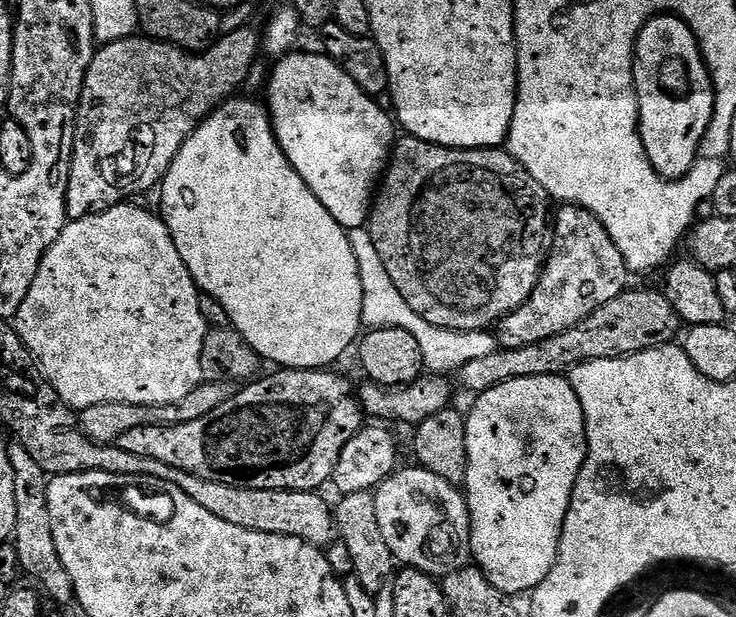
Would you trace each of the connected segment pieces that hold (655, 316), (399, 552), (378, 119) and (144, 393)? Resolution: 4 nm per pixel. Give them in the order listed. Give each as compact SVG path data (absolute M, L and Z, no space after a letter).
M634 288L606 302L606 306L594 310L594 314L590 314L585 320L570 326L570 330L562 330L562 334L542 338L542 342L521 348L497 346L494 354L485 354L483 358L474 358L474 362L466 362L466 366L459 370L458 379L472 394L479 394L494 386L502 386L502 382L510 382L514 378L558 376L591 360L613 360L619 356L632 356L635 352L673 343L682 332L678 310L670 304L663 291Z
M419 466L401 467L375 489L382 538L403 567L437 578L467 567L472 560L472 516L467 495L455 484Z
M300 51L284 56L268 80L266 106L277 139L334 219L345 230L365 227L398 136L397 125L331 56Z
M136 202L116 204L104 212L95 212L81 220L69 220L62 234L50 246L50 250L42 258L38 266L38 274L34 278L34 286L30 286L30 294L26 302L18 310L14 318L14 327L22 342L30 350L30 354L40 365L40 371L54 386L61 400L73 410L83 410L90 406L98 406L102 402L126 402L138 406L158 406L159 404L177 404L190 394L204 380L202 374L202 346L210 325L202 314L200 305L201 291L196 287L190 270L186 270L186 262L182 262L182 254L178 254L178 246L174 246L174 238L164 225L163 219L155 211L147 212L139 208Z

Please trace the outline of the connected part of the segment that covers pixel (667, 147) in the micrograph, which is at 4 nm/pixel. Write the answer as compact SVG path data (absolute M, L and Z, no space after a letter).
M671 14L654 16L644 23L644 28L636 39L634 82L640 107L640 137L650 162L662 178L680 180L697 162L700 143L712 122L716 102L712 73L704 65L704 55L700 52L696 35L692 33L691 24Z

